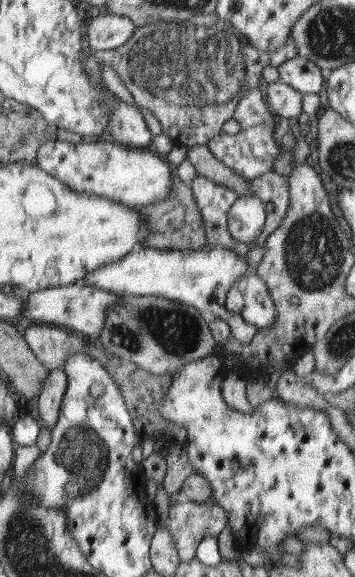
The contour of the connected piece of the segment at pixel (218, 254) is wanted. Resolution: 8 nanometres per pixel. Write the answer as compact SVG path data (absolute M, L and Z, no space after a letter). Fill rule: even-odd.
M204 246L200 250L159 250L149 247L135 247L131 249L121 260L107 263L100 266L99 269L93 272L87 273L79 282L84 283L85 286L96 286L100 290L108 290L109 292L115 292L116 294L135 295L147 297L153 295L156 297L168 297L175 299L176 301L187 303L189 306L194 306L199 310L212 313L216 317L223 319L232 331L232 335L239 339L246 345L249 341L253 340L257 336L257 331L254 326L245 323L239 315L234 315L229 311L226 311L224 307L225 295L227 294L231 285L245 272L253 271L255 269L248 269L245 262L245 256L239 256L234 250L228 248L221 248L216 246L210 248L210 246Z

